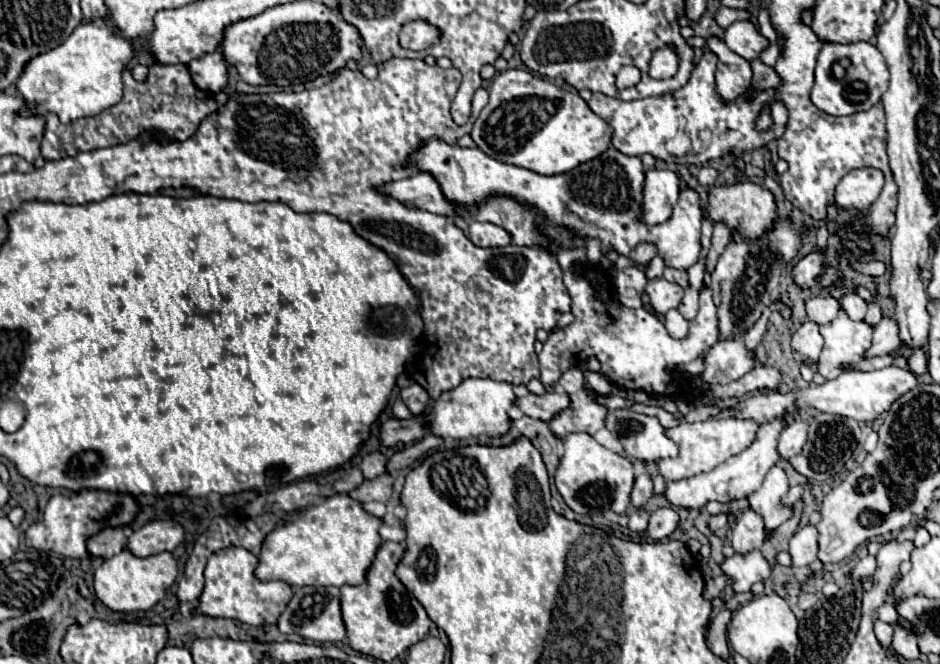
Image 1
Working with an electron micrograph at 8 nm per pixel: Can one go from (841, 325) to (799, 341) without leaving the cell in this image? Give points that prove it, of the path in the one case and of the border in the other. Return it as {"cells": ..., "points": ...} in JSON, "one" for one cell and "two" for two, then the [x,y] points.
{"cells":"two","points":[[818,325],[819,331],[822,333],[824,339],[823,350],[819,361]]}

